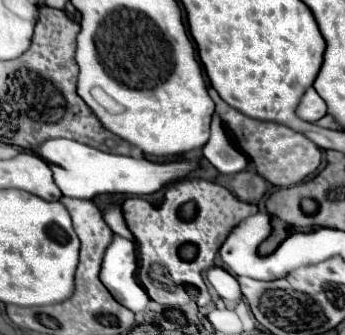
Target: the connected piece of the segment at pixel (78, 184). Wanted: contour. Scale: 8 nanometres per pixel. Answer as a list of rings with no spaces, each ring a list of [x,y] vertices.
[[[48,139],[46,143],[32,149],[54,173],[54,181],[60,187],[64,197],[74,199],[92,199],[102,193],[122,193],[122,195],[148,195],[162,189],[166,183],[188,175],[198,161],[196,159],[180,159],[172,163],[152,163],[148,159],[134,159],[124,155],[104,153],[100,149],[70,141],[70,139]]]

